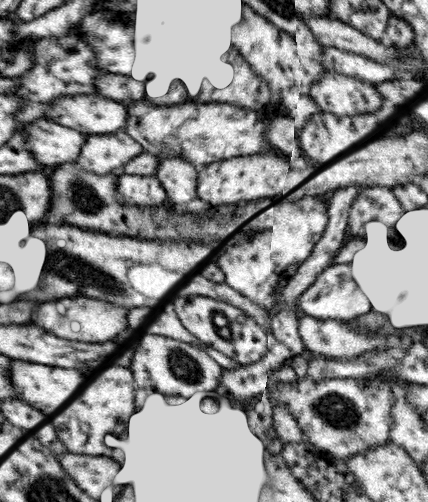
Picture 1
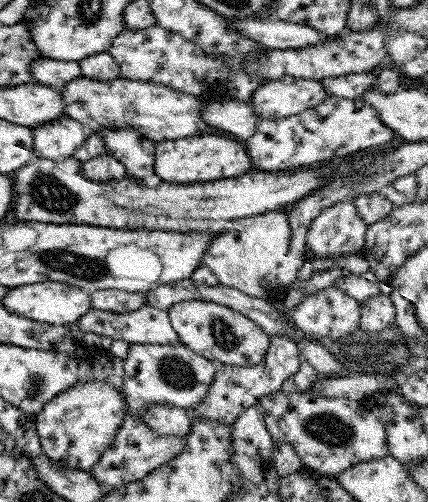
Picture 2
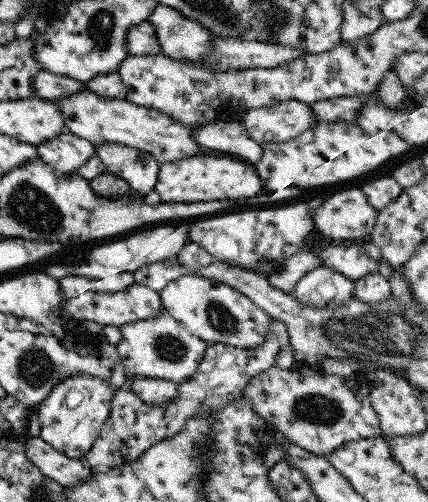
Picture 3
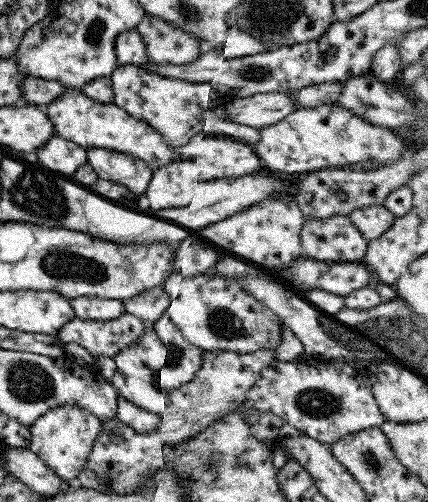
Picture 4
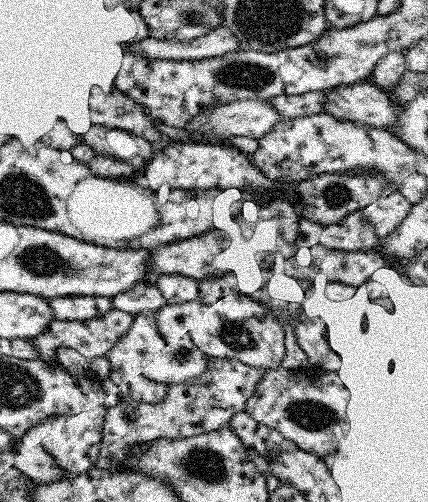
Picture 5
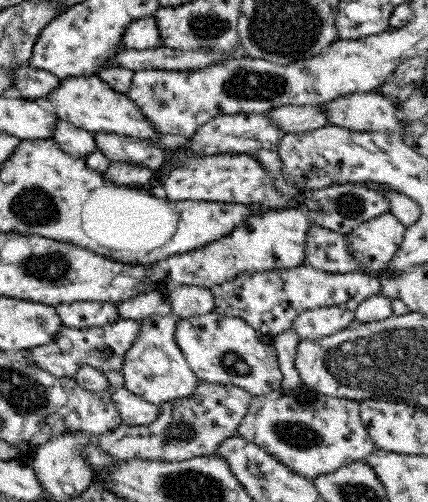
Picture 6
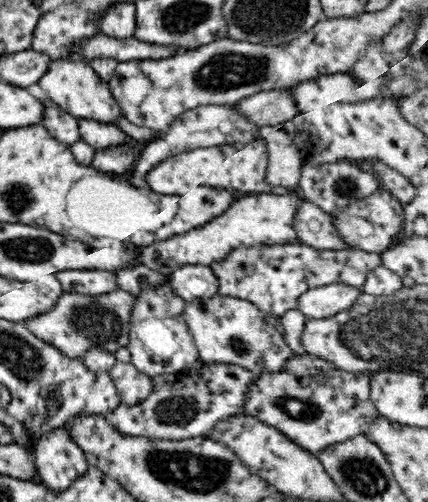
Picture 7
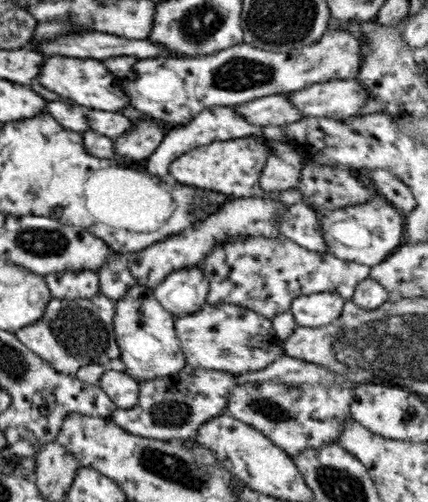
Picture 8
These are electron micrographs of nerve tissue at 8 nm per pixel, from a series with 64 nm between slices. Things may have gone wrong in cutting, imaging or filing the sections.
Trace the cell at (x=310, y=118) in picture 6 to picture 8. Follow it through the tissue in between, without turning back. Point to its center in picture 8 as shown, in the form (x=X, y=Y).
(x=273, y=110)

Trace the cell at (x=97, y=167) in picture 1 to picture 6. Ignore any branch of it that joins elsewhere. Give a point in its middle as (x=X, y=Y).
(x=74, y=142)

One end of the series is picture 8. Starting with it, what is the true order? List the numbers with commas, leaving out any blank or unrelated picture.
8, 7, 6, 5, 4, 3, 2, 1

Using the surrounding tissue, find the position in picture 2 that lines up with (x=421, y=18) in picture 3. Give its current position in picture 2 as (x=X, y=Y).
(x=424, y=4)

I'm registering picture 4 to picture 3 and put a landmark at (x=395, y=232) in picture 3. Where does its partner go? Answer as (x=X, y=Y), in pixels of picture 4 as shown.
(x=387, y=255)

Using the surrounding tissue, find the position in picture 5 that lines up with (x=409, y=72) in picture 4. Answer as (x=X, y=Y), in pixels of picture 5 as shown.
(x=409, y=83)

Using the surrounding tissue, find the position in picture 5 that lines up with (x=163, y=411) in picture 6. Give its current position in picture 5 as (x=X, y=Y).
(x=169, y=387)

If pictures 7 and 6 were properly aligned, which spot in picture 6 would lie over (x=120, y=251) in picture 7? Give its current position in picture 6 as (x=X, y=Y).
(x=116, y=277)

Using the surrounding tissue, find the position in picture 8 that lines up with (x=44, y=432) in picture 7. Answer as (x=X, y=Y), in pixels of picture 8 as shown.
(x=40, y=434)

